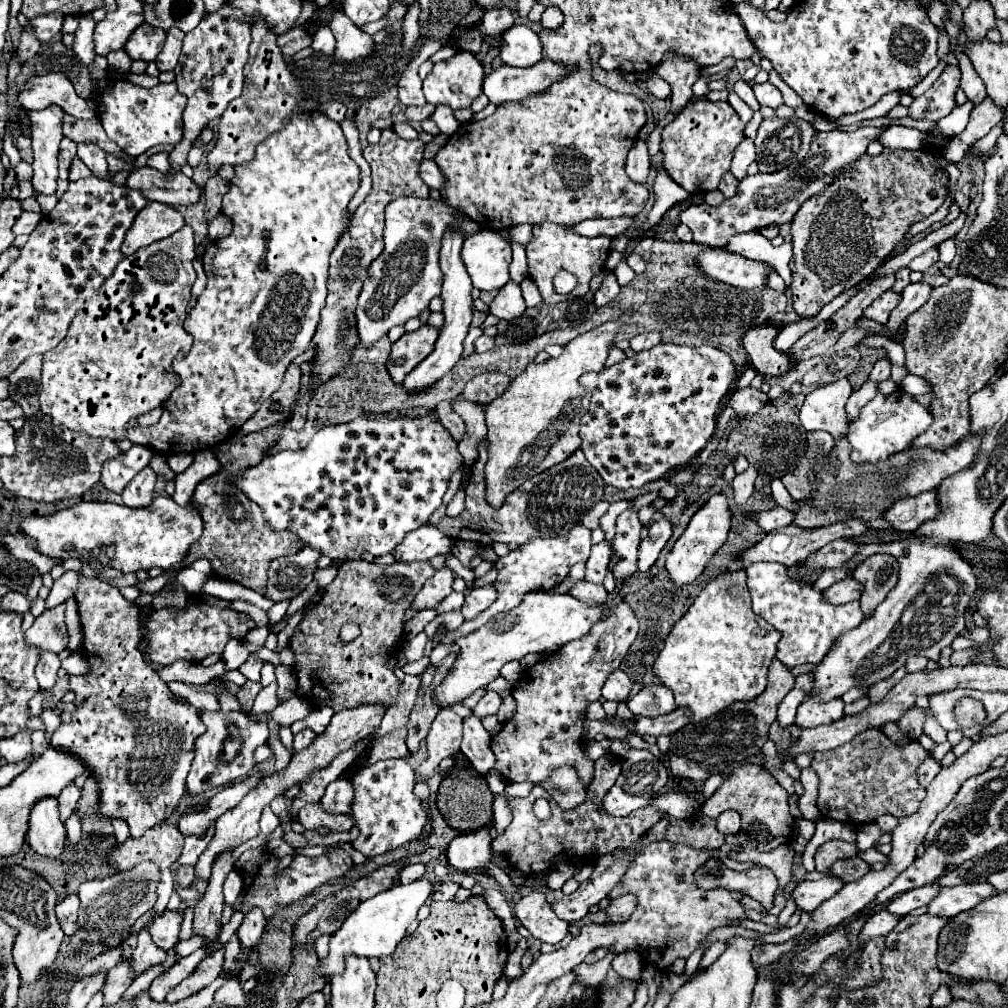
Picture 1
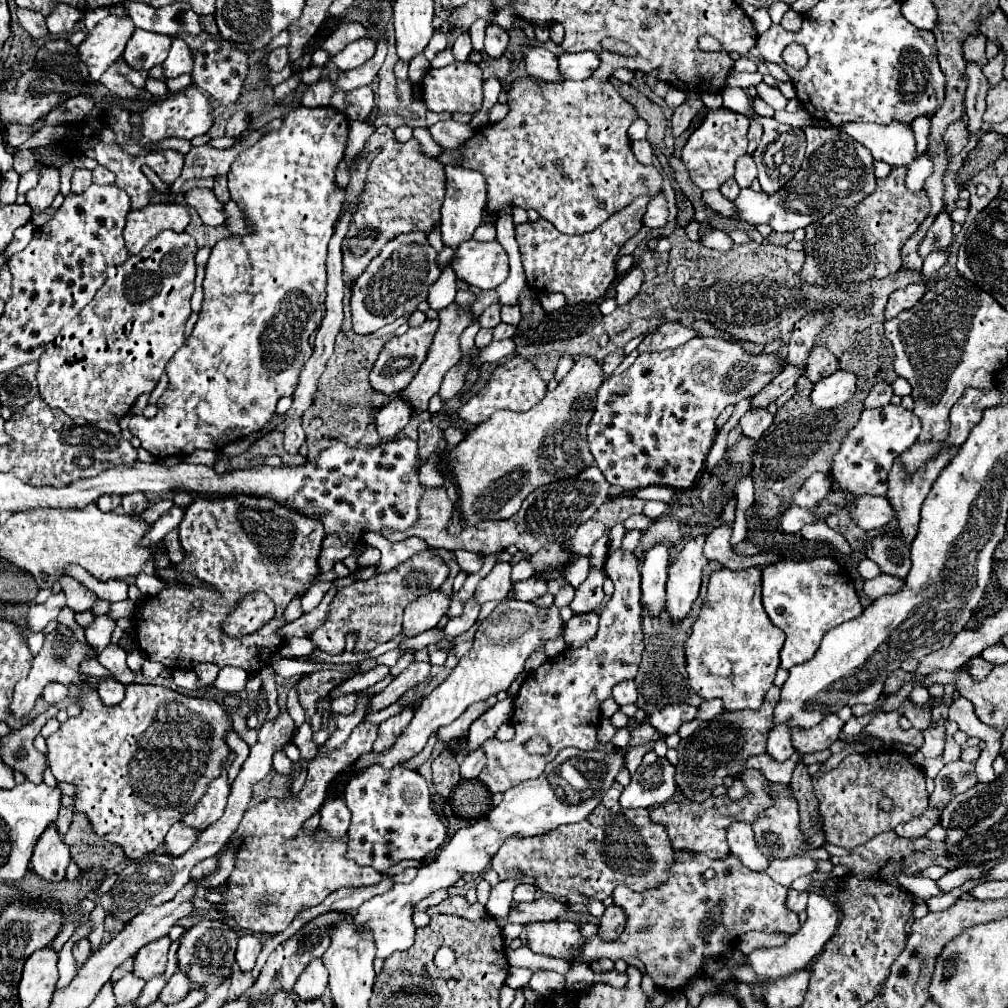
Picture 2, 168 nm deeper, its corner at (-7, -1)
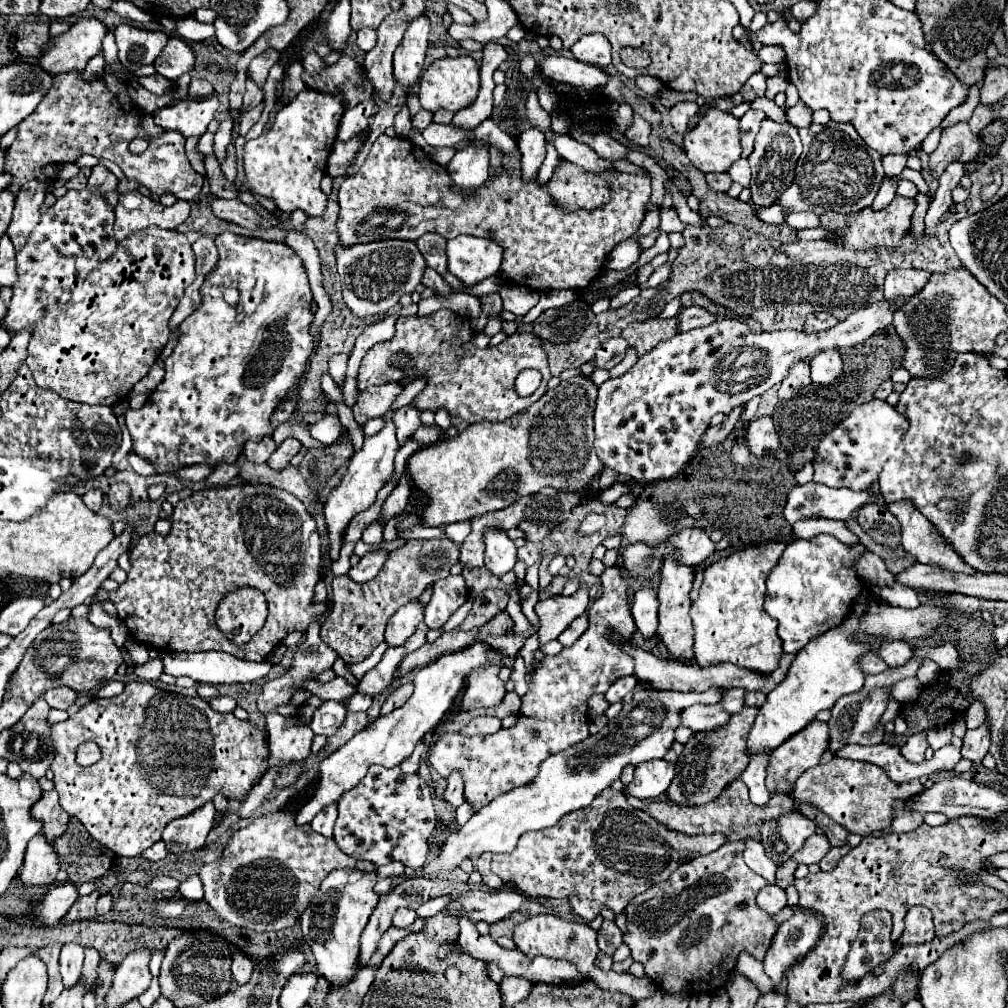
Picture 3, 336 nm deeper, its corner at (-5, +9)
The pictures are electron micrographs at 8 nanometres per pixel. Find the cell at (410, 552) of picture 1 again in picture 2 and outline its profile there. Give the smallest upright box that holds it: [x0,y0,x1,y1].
[364,535,428,575]

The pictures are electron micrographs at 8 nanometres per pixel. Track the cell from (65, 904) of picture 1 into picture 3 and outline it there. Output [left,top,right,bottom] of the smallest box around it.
[60,943,84,985]

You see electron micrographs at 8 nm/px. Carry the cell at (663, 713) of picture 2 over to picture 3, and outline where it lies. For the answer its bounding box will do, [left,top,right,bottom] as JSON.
[680,705,730,731]

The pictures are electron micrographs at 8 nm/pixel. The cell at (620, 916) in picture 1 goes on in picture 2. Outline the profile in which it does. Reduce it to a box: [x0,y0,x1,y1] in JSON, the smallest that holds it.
[598,905,626,941]

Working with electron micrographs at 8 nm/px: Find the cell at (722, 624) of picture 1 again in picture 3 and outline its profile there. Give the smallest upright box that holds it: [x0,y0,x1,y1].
[690,543,784,675]

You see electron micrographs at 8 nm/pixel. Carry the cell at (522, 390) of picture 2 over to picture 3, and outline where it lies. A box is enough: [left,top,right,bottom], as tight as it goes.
[358,309,550,423]

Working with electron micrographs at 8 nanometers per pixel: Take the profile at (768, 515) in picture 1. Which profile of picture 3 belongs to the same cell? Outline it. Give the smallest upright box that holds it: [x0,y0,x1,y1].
[784,483,870,525]

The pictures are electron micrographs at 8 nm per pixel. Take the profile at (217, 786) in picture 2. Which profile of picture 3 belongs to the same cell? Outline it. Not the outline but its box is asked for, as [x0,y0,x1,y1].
[162,801,214,855]

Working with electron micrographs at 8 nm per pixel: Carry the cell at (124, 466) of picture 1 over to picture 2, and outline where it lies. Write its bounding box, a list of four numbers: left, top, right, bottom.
[96,495,120,511]

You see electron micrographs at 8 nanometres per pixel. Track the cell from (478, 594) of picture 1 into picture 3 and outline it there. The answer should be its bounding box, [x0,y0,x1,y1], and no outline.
[484,531,516,577]

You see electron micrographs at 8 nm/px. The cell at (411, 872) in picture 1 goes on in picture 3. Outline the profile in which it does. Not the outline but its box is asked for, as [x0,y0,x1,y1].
[376,863,406,879]

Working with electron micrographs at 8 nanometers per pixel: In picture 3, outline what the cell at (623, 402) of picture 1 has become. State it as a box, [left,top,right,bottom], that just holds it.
[594,301,906,483]

